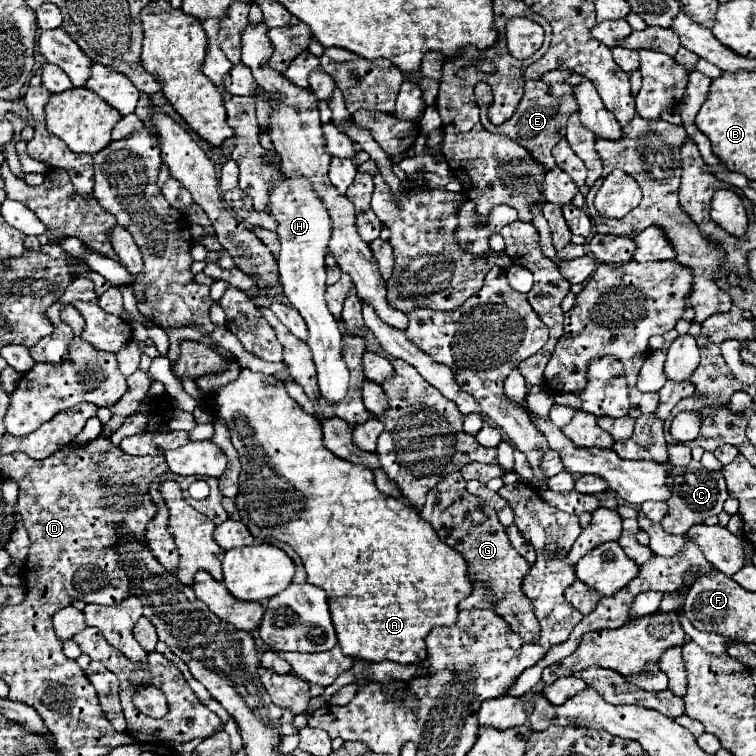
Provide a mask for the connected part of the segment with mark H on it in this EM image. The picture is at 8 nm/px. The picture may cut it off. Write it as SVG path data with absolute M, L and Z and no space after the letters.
M273 174L267 184L267 190L269 190L269 216L279 226L277 234L281 242L281 254L277 262L281 274L281 286L291 306L303 316L303 320L309 326L307 346L311 348L317 366L319 390L331 404L337 404L347 394L349 372L341 356L339 326L325 304L325 288L327 288L325 256L331 238L331 228L333 228L331 218L323 200L315 192L313 184L303 174L295 174L295 176Z

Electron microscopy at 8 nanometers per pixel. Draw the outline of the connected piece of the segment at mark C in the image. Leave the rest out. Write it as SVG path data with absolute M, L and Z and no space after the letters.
M691 460L687 466L671 466L667 474L667 484L675 484L671 488L671 498L667 500L667 514L663 518L663 530L671 534L685 534L691 526L703 524L705 518L717 516L723 510L723 502L729 498L723 474L719 470L705 470L701 462Z

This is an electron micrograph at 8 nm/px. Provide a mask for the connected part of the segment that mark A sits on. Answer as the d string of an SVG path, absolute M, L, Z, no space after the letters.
M247 368L241 370L239 378L231 384L227 384L227 388L219 388L217 392L217 410L219 416L223 416L223 420L227 420L227 428L231 432L231 442L235 446L235 450L239 452L239 460L241 460L241 476L239 476L239 494L235 498L235 506L241 514L241 522L249 528L249 532L261 540L261 542L285 542L289 544L303 560L303 566L307 570L307 582L315 584L317 588L323 588L327 594L327 602L329 602L329 610L331 610L331 618L335 624L335 632L339 638L339 646L343 650L343 654L347 656L355 656L357 660L367 660L367 662L383 662L383 660L391 660L397 664L421 664L427 658L425 652L425 636L435 628L435 626L451 626L457 620L457 604L467 598L471 594L471 582L467 580L465 574L465 560L463 556L459 556L457 552L451 552L451 548L447 548L447 544L443 544L437 536L435 530L419 518L417 510L403 504L397 498L391 498L383 492L377 490L375 480L373 480L373 472L363 466L363 464L353 464L347 460L341 460L339 456L335 456L333 452L329 452L323 446L323 432L321 432L321 422L313 416L307 414L285 390L285 384L281 380L277 380L275 376L265 376L265 374L255 374Z

